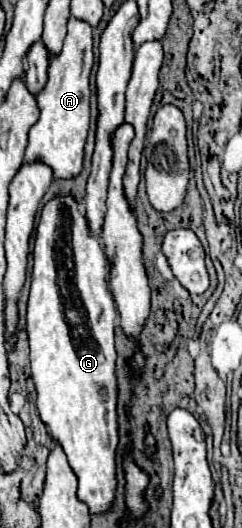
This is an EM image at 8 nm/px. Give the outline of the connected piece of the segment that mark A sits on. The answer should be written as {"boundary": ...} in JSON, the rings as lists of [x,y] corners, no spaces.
{"boundary":[[[78,18],[68,20],[68,34],[64,38],[64,48],[60,54],[50,58],[48,66],[48,82],[36,94],[40,118],[28,132],[28,148],[26,162],[44,162],[52,166],[54,176],[70,178],[82,170],[84,144],[90,122],[90,70],[94,64],[92,54],[92,26]]]}

